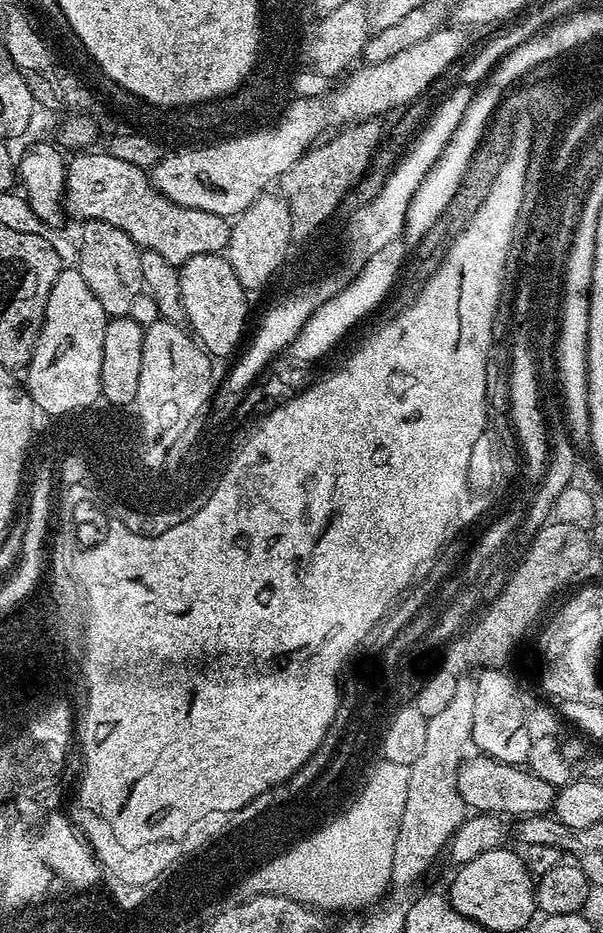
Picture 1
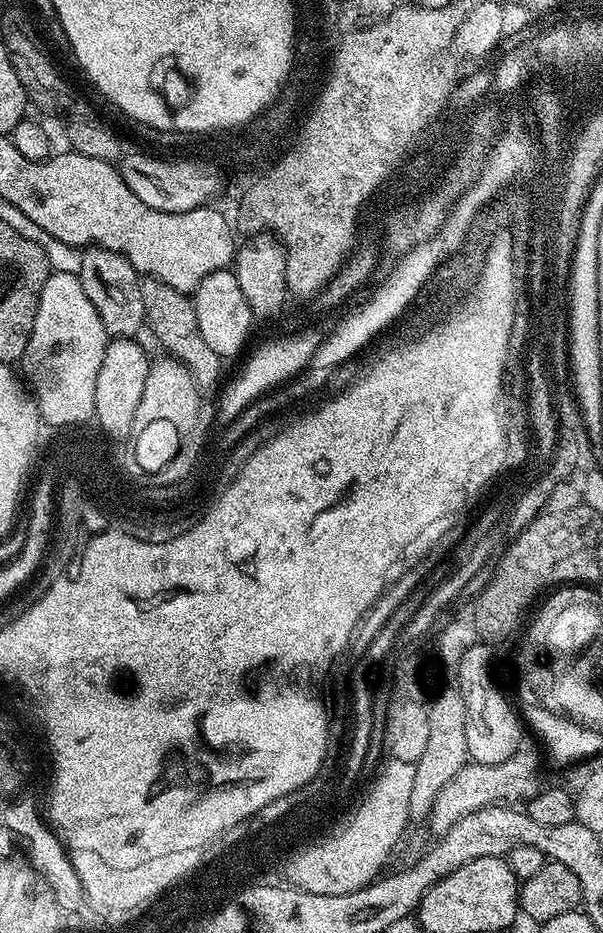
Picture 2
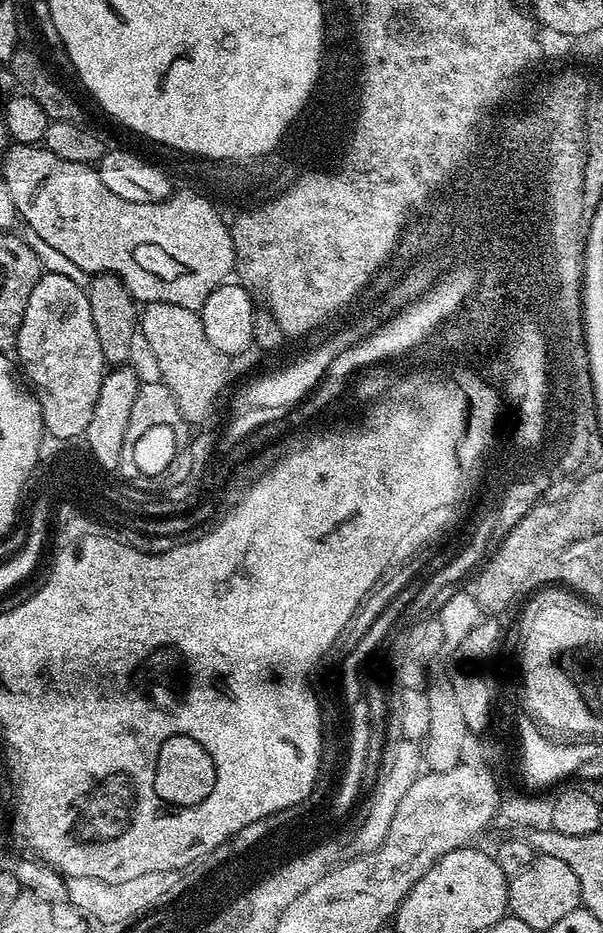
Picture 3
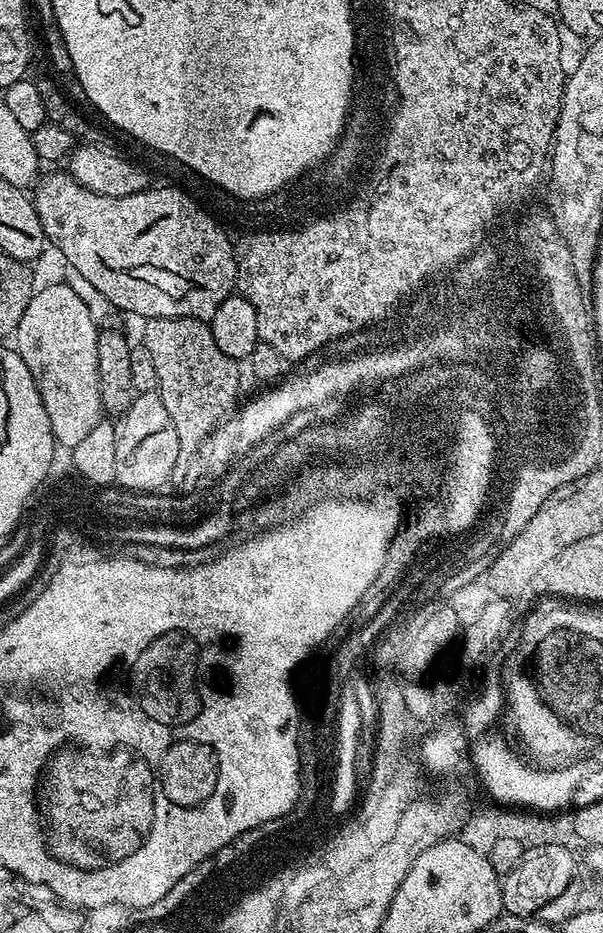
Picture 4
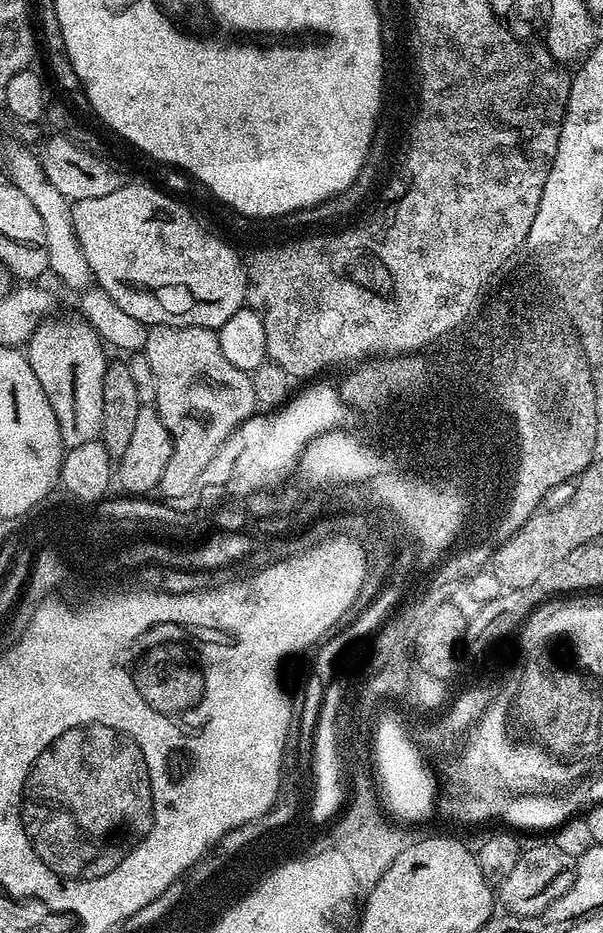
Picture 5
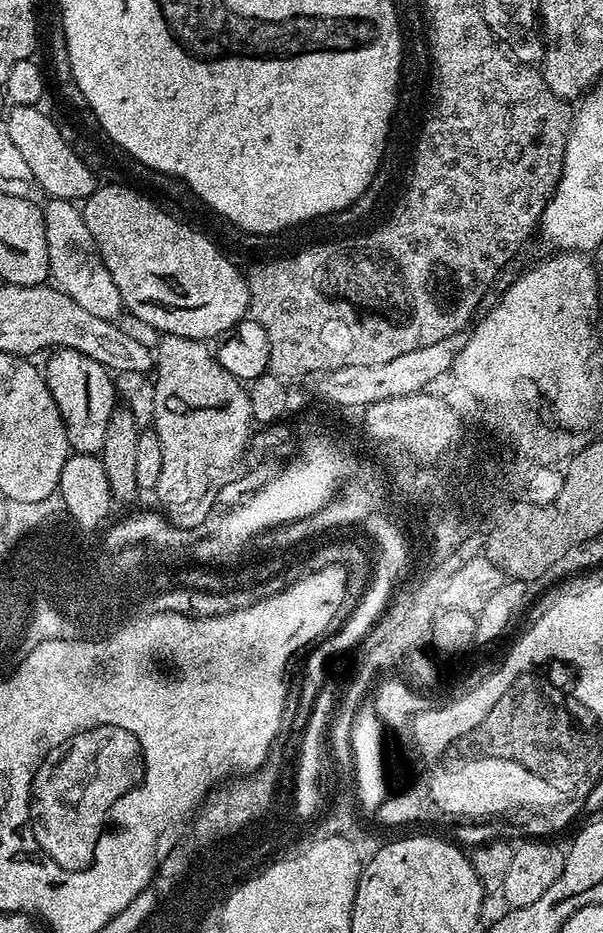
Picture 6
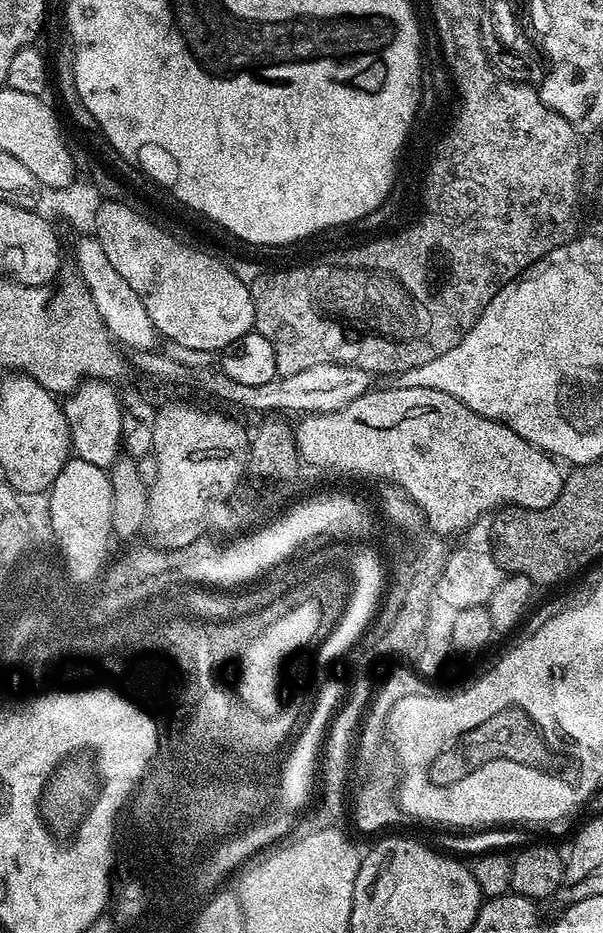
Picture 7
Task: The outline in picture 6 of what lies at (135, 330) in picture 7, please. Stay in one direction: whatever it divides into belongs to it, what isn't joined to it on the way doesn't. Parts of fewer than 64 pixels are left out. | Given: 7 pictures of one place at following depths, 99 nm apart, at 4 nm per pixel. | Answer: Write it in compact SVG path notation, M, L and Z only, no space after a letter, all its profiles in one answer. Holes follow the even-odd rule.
M49 199L43 207L46 226L46 244L49 279L53 285L70 296L87 313L106 320L115 321L121 315L124 303L106 270L104 259L96 245L96 239L86 226L81 209L73 202L62 199Z

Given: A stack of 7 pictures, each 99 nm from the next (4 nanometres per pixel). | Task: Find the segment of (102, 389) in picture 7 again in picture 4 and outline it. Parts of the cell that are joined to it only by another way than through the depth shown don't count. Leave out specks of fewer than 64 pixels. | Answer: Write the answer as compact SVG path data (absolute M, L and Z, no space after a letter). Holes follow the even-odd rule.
M63 282L37 287L26 306L26 314L22 314L22 322L16 327L14 347L38 386L57 445L64 450L76 448L78 442L82 442L82 438L86 438L86 434L90 434L90 430L102 420L98 386L98 323L90 318L86 303Z

